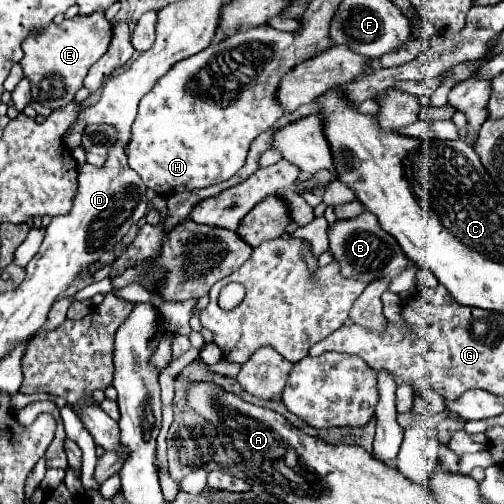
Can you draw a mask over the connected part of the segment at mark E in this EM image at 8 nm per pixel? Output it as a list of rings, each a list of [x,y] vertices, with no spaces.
[[[94,12],[86,18],[74,16],[72,20],[64,20],[62,24],[48,24],[40,32],[32,30],[22,42],[24,58],[20,62],[24,76],[32,86],[32,98],[52,110],[68,104],[82,88],[82,80],[86,78],[90,66],[108,50],[110,34],[112,24],[104,18],[102,12]]]

